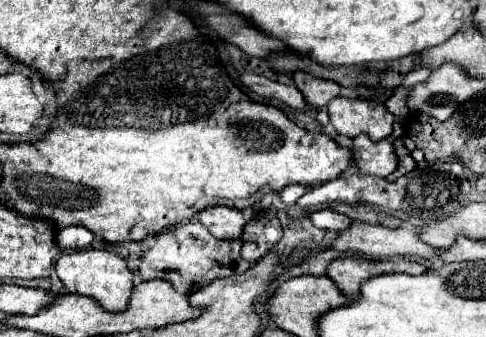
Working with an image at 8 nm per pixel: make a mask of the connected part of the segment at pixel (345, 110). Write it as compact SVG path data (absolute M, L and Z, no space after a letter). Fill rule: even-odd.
M336 97L328 103L330 123L340 135L358 137L366 133L372 141L382 141L392 135L394 115L374 99L344 99Z

